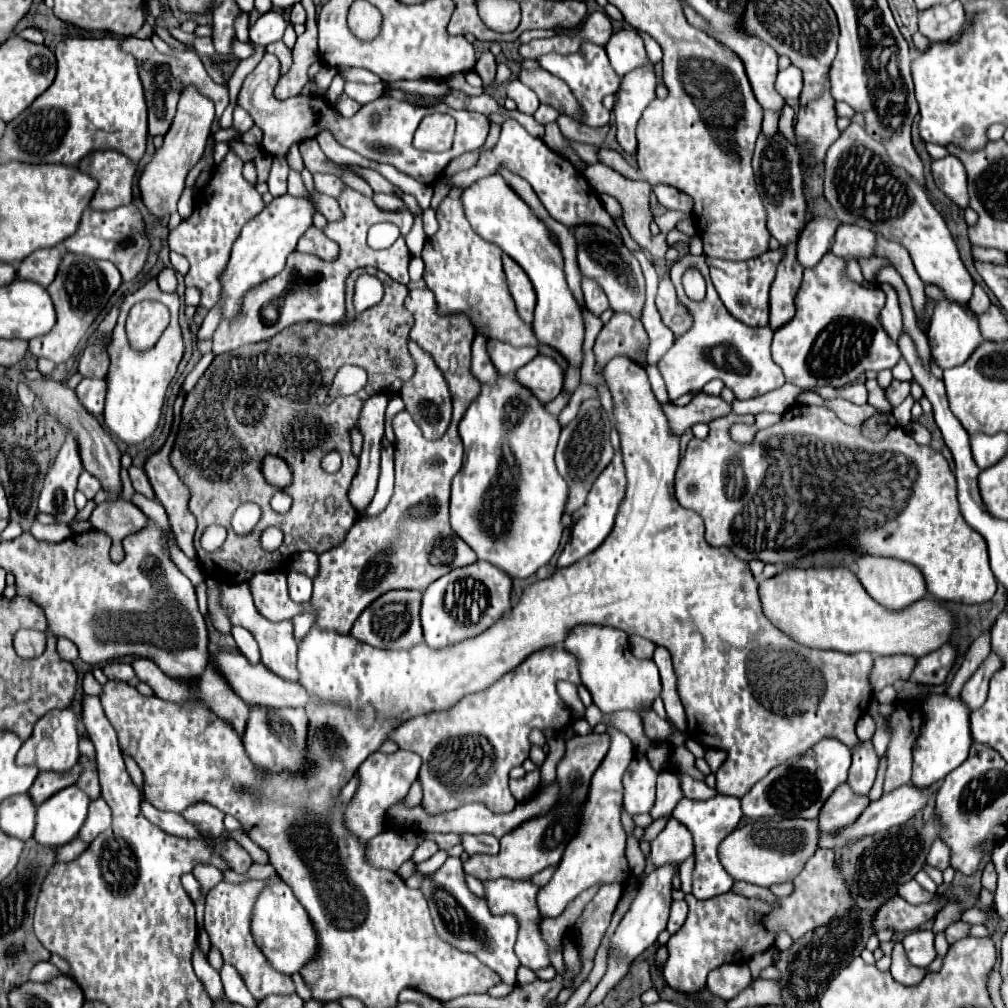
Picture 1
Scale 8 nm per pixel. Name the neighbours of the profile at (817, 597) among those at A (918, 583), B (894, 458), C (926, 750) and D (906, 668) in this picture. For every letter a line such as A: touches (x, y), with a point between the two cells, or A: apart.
A: touches (878, 602)
B: touches (935, 598)
C: apart
D: touches (897, 654)

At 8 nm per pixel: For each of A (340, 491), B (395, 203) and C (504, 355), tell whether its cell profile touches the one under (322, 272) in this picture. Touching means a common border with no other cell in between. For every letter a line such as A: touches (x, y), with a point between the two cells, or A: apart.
A: touches (321, 321)
B: touches (385, 209)
C: apart

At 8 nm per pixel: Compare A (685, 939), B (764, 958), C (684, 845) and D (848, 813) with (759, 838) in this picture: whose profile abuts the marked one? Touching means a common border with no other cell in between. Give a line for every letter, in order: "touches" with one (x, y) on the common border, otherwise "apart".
A: touches (804, 864)
B: apart
C: apart
D: touches (819, 825)

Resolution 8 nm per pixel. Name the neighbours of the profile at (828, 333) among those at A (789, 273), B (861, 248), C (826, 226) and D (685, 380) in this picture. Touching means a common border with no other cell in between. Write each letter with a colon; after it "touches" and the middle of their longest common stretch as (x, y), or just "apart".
A: touches (793, 302)
B: touches (839, 255)
C: touches (818, 260)
D: touches (774, 360)

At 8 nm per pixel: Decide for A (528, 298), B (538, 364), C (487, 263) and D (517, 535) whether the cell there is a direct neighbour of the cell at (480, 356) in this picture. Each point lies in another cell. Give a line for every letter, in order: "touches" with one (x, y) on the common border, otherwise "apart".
A: apart
B: apart
C: touches (483, 334)
D: touches (491, 382)

